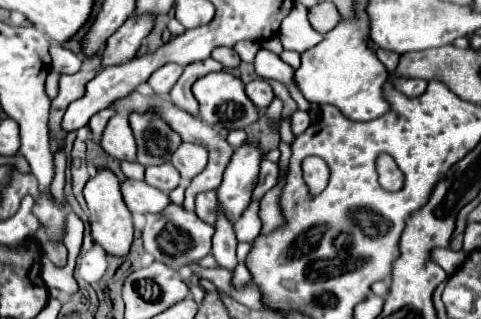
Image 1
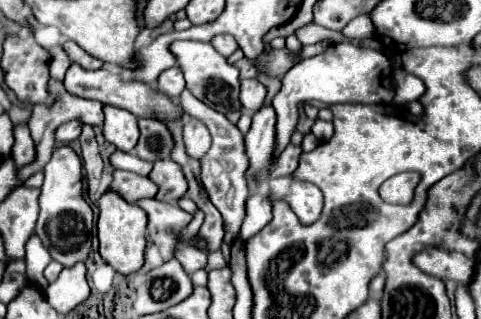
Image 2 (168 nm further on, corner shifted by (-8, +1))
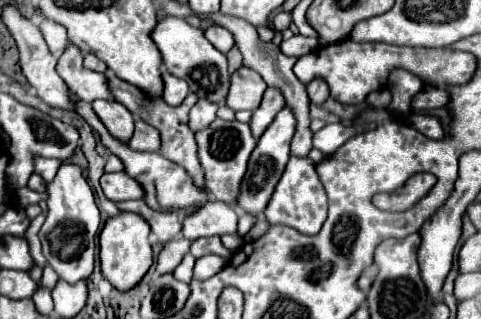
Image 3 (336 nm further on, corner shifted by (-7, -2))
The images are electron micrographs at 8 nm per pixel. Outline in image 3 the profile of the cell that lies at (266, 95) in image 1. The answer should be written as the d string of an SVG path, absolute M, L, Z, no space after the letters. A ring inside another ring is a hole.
M241 66L237 72L231 74L231 86L227 94L229 108L235 112L259 108L265 88L265 80L255 70Z

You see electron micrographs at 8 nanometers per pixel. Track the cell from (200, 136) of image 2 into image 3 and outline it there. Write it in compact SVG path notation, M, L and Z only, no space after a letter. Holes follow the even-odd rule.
M199 100L189 112L189 126L191 126L191 130L197 132L197 130L207 128L217 118L215 116L217 108L219 108L219 104L211 104L211 100Z

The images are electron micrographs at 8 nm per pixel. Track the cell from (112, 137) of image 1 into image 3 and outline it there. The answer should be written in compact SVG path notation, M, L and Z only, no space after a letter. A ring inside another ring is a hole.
M93 100L91 106L115 138L129 142L133 134L133 116L123 104L119 104L117 100Z

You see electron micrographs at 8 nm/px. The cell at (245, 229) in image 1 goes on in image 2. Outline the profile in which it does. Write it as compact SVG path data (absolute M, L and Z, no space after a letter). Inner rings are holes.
M252 193L246 201L246 219L240 237L248 241L272 221L272 203L268 193Z

